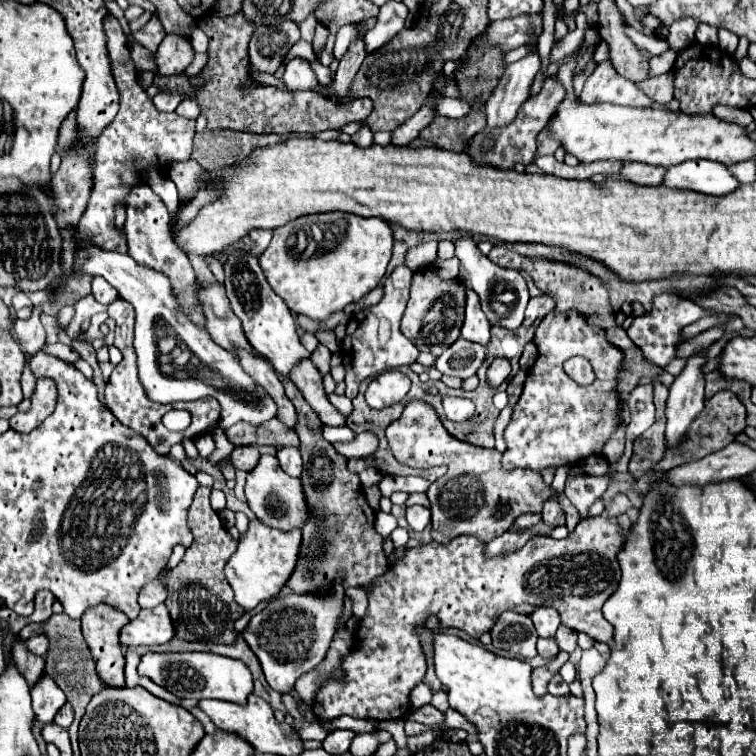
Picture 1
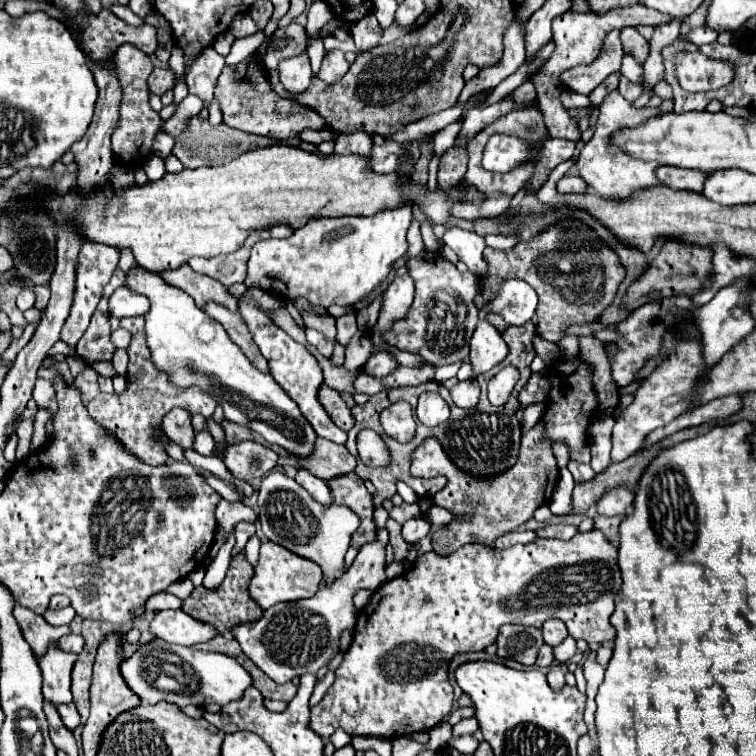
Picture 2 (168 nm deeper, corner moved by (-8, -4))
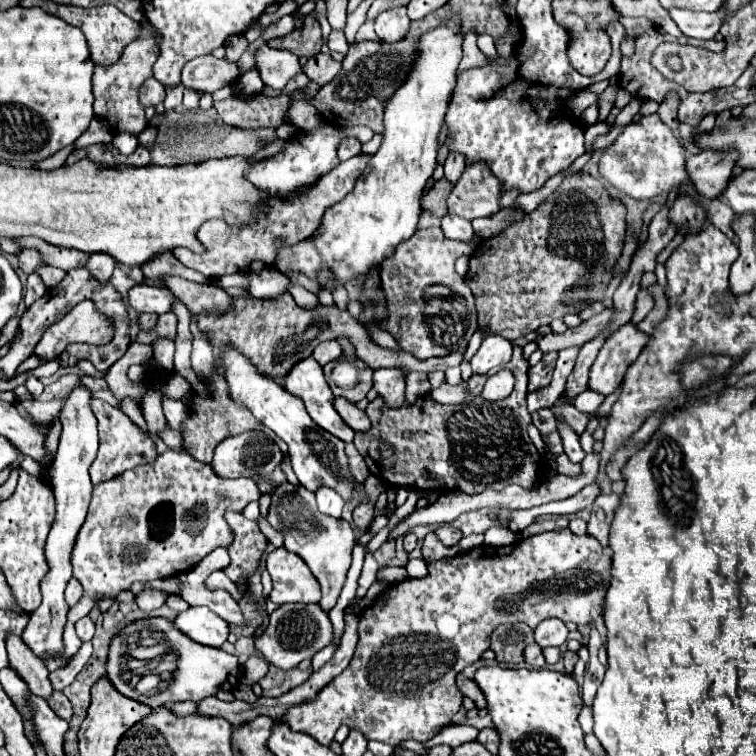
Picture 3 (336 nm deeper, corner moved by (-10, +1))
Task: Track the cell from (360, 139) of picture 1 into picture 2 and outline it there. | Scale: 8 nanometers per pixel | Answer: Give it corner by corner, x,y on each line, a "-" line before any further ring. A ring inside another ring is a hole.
340,133
334,139
334,155
368,155
372,139
366,133

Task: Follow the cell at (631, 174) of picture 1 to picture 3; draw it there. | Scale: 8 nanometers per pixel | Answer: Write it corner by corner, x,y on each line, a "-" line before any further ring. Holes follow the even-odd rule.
700,152
686,158
686,174
692,180
698,194
706,198
716,198
718,192
726,188
736,158
736,152

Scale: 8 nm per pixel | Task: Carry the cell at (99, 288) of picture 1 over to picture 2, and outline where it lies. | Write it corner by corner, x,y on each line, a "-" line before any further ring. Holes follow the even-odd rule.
120,287
110,297
110,315
114,317
136,317
150,311
150,301
146,295
140,295
128,287

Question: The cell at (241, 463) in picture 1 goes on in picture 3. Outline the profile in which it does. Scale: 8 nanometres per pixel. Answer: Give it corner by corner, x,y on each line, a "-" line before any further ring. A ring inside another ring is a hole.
248,430
218,444
212,468
222,478
268,476
280,462
282,452
262,430

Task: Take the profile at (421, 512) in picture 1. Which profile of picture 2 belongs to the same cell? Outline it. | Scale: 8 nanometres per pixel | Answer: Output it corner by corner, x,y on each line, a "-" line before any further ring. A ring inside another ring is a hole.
408,519
402,525
402,537
406,543
418,543
422,537
426,537
430,531
430,525
426,521
416,521
416,519

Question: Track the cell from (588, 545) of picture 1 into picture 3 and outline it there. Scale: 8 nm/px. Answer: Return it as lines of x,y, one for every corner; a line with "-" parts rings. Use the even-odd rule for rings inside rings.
572,530
542,532
504,548
476,546
464,554
446,556
428,562
426,578
406,578
390,584
372,606
364,608
358,624
358,644
350,666
338,674
312,702
290,708
282,716
296,732
314,736
328,746
334,740
338,726
346,724
352,730
362,730
368,740
380,740
398,746
404,740
430,740
438,728
452,722
452,716
462,706
462,694
456,686
456,676
476,662
490,648
490,634
500,624
524,622
536,628
546,618
560,618
578,626
588,626
598,616
604,616
604,596
610,586
612,556
602,544
586,534
576,536

